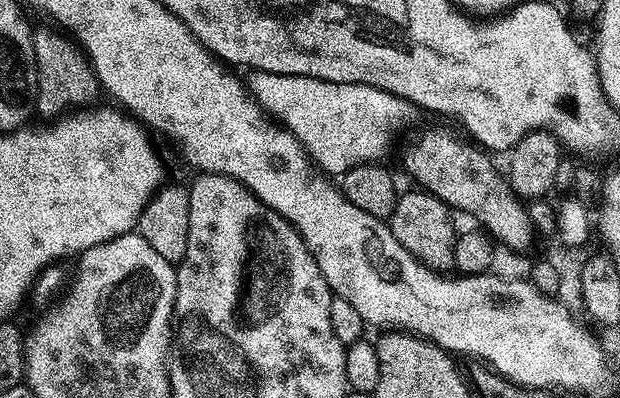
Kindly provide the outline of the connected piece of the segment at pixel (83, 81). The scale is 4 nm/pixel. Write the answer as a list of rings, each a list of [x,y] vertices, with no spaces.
[[[37,30],[33,34],[33,49],[37,63],[37,107],[35,112],[38,117],[46,116],[49,119],[46,121],[49,122],[72,113],[72,108],[85,110],[96,105],[98,103],[98,101],[96,102],[97,92],[99,96],[97,76],[93,73],[93,67],[89,61],[85,59],[84,53],[70,39],[58,31],[52,31],[40,32]]]

